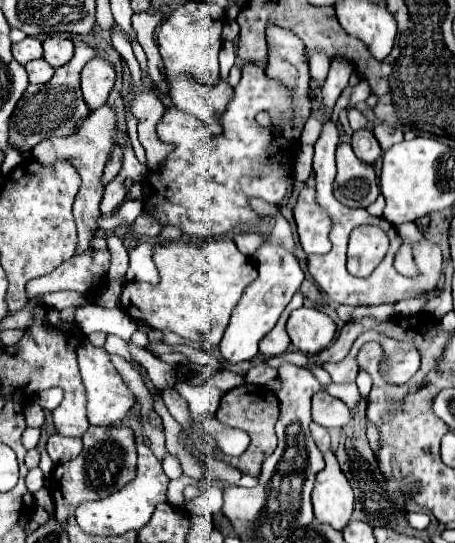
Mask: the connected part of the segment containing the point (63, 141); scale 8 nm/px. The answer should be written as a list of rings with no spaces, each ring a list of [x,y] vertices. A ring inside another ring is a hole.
[[[105,104],[97,110],[91,110],[91,114],[85,118],[85,122],[81,124],[81,128],[75,134],[65,136],[65,138],[43,140],[31,152],[35,160],[48,167],[52,167],[57,160],[67,160],[81,176],[81,188],[79,188],[79,194],[75,196],[75,204],[73,204],[73,216],[75,216],[75,224],[79,230],[77,252],[85,252],[85,248],[89,248],[93,232],[99,228],[97,216],[101,216],[99,204],[103,198],[101,174],[103,174],[103,168],[105,168],[115,144],[117,144],[117,116],[115,116],[115,110]]]

